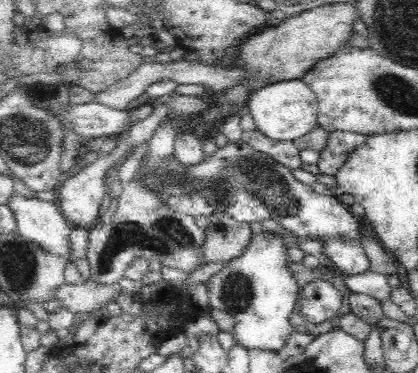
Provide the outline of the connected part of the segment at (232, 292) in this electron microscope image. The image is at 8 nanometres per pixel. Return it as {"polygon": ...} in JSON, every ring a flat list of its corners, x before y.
{"polygon":[[272,232,255,233,242,255,225,262,225,267,207,280,209,306,234,318,233,338,249,351,280,352,293,331,290,315,300,287,288,267,288,252,284,241]]}

